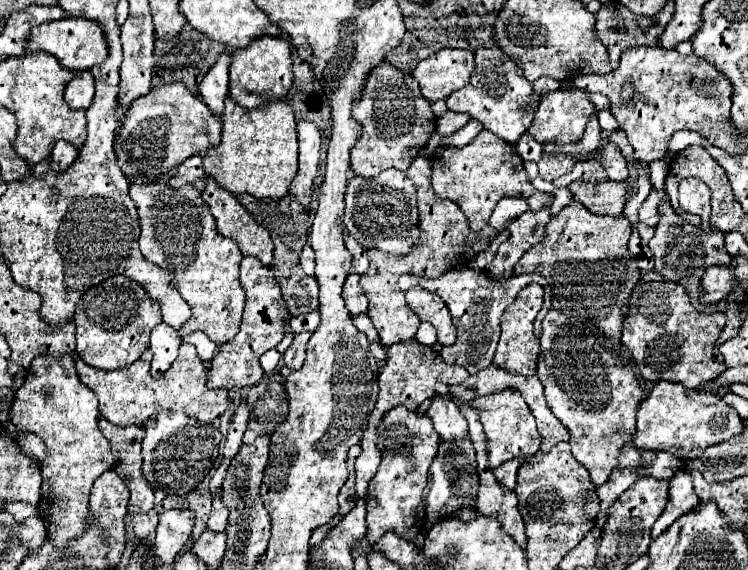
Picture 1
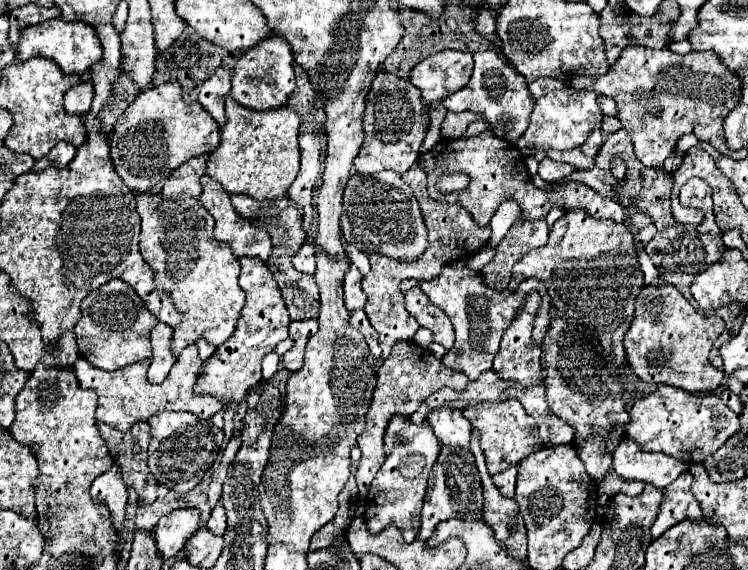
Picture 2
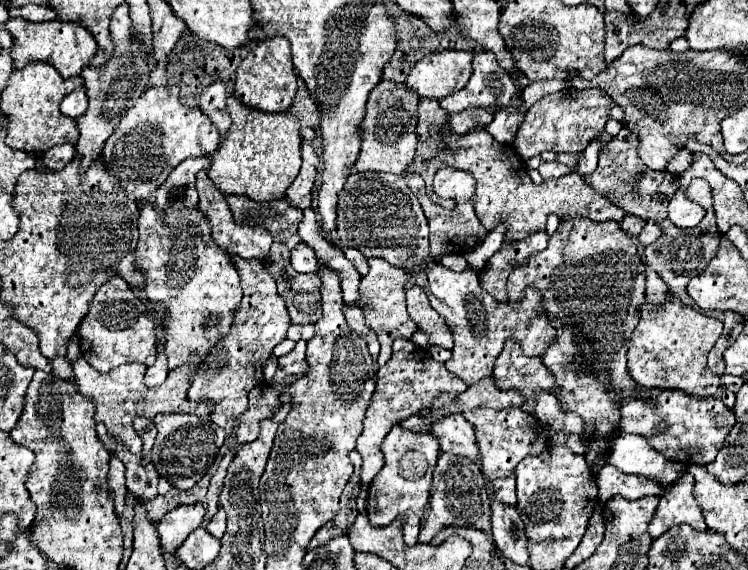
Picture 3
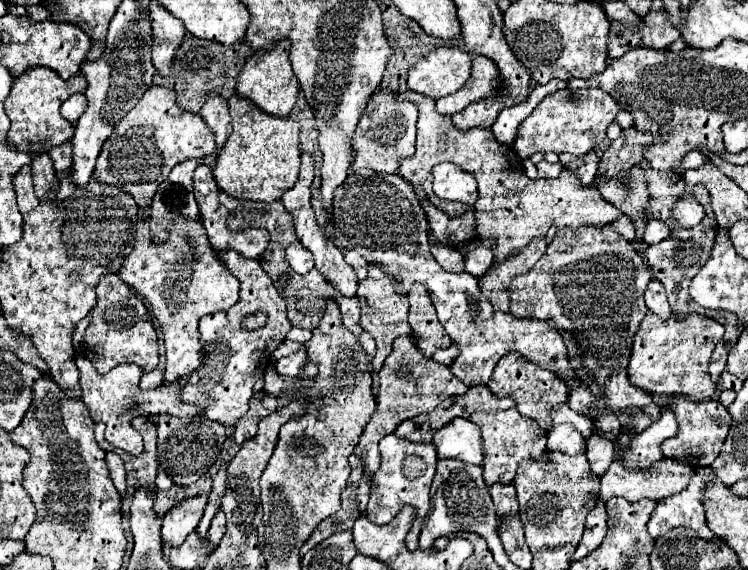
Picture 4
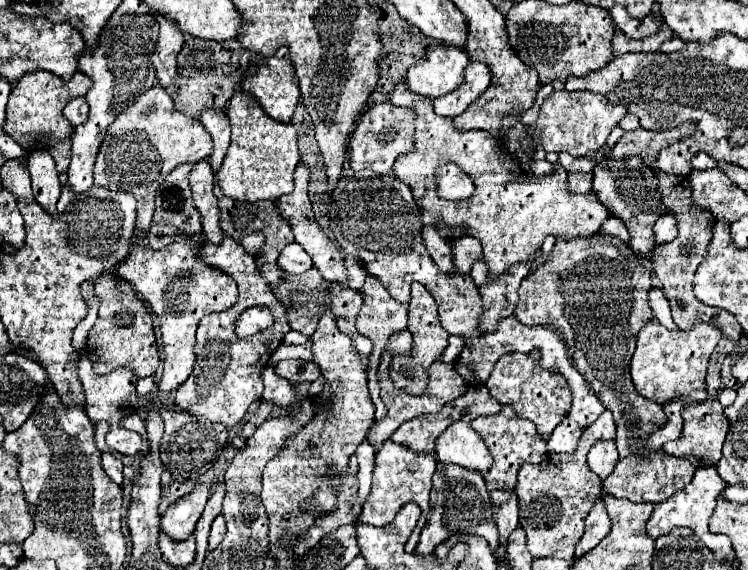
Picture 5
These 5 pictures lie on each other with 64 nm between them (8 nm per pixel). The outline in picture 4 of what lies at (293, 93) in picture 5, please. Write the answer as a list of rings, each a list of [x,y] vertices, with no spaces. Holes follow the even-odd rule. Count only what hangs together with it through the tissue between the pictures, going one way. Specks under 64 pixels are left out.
[[[282,40],[274,46],[274,50],[270,52],[254,52],[254,56],[248,58],[246,66],[242,68],[240,76],[238,76],[238,86],[236,86],[236,94],[242,98],[252,100],[256,106],[260,106],[260,110],[264,110],[266,114],[278,116],[278,118],[288,118],[288,114],[292,112],[300,86],[298,80],[290,68],[290,60],[288,60],[288,52],[290,52],[290,42]]]

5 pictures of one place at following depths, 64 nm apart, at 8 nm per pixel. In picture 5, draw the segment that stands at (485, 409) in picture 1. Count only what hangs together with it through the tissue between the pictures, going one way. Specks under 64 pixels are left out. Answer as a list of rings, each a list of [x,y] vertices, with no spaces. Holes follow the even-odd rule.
[[[504,406],[498,414],[476,418],[472,422],[472,428],[482,436],[486,448],[490,450],[490,454],[494,458],[494,466],[486,474],[486,486],[490,490],[514,490],[518,468],[524,462],[532,462],[532,464],[540,462],[546,452],[546,442],[536,432],[536,426],[528,420],[518,418],[514,408],[510,408],[510,406]]]

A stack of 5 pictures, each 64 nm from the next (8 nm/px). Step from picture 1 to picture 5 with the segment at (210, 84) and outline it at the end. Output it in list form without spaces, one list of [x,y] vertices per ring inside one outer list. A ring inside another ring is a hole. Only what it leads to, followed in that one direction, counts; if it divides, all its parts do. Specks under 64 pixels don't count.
[[[208,110],[208,112],[202,112],[200,124],[208,130],[208,134],[212,136],[212,142],[214,142],[210,160],[212,160],[212,170],[216,174],[220,170],[220,164],[222,164],[228,144],[230,144],[230,122],[222,110]]]

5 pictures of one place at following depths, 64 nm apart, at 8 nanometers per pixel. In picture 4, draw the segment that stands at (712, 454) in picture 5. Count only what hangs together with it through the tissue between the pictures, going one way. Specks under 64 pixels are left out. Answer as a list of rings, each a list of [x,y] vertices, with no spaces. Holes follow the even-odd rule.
[[[674,398],[672,400],[672,410],[678,418],[680,430],[674,438],[662,442],[662,454],[664,458],[672,458],[672,460],[680,460],[690,464],[692,468],[702,468],[702,466],[710,466],[720,448],[722,442],[730,430],[732,418],[728,414],[728,410],[718,402],[718,400],[704,400],[704,402],[692,402],[686,398]]]

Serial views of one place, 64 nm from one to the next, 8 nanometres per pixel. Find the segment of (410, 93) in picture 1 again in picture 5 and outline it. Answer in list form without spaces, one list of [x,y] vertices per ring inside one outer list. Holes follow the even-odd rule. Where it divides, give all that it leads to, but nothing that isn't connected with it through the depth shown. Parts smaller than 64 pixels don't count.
[[[390,102],[372,104],[370,110],[356,124],[356,132],[352,134],[352,152],[350,152],[350,168],[354,172],[370,168],[376,174],[390,174],[392,164],[404,152],[412,152],[412,134],[414,134],[414,112],[410,108],[398,108]]]

